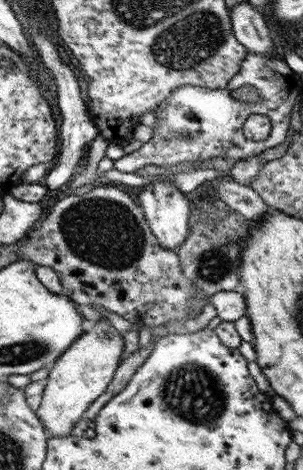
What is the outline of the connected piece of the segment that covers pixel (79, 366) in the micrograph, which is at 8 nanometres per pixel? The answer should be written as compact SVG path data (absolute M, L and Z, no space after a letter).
M106 318L103 322L87 323L85 331L53 361L54 365L43 381L44 389L36 409L36 416L50 433L47 437L69 437L72 425L81 420L88 405L104 392L122 361L122 334Z

